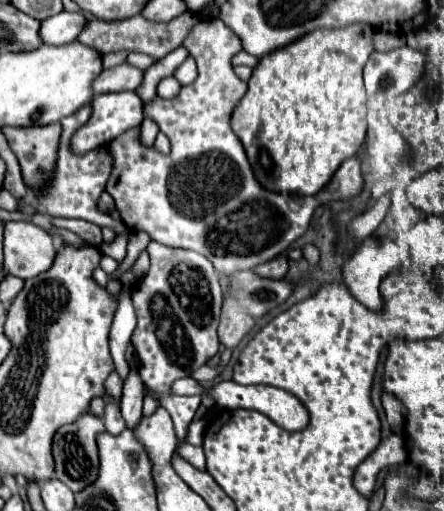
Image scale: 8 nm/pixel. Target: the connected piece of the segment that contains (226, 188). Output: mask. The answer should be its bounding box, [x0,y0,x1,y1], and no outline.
[106,17,324,277]

